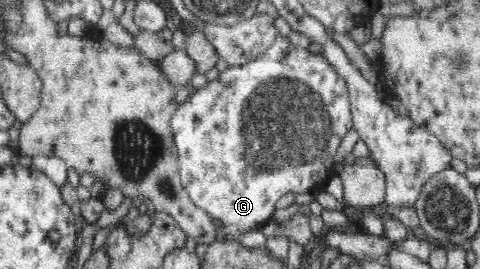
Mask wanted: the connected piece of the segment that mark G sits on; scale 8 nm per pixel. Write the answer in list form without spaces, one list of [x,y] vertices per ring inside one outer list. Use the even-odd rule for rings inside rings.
[[[280,34],[268,46],[268,50],[263,51],[254,60],[238,66],[230,65],[219,74],[217,79],[208,81],[200,89],[194,89],[194,92],[183,103],[178,104],[170,120],[170,128],[178,154],[179,176],[183,190],[196,207],[204,209],[210,219],[222,221],[222,225],[218,229],[218,236],[231,241],[237,241],[242,234],[250,233],[252,228],[260,229],[261,226],[270,222],[273,219],[276,203],[289,192],[303,194],[323,189],[333,174],[335,156],[338,153],[342,138],[354,129],[349,90],[342,75],[334,70],[332,63],[322,53],[310,53],[308,49],[301,47],[291,48],[286,37]]]

